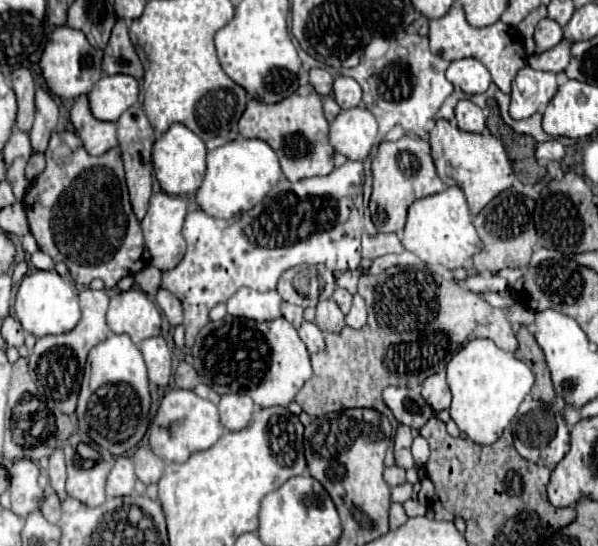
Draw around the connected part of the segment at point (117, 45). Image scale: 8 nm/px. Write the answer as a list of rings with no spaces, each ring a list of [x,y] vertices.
[[[116,20],[116,24],[112,28],[112,36],[104,48],[102,70],[106,74],[130,74],[138,80],[144,76],[142,64],[130,42],[128,26],[124,24],[124,20]]]

